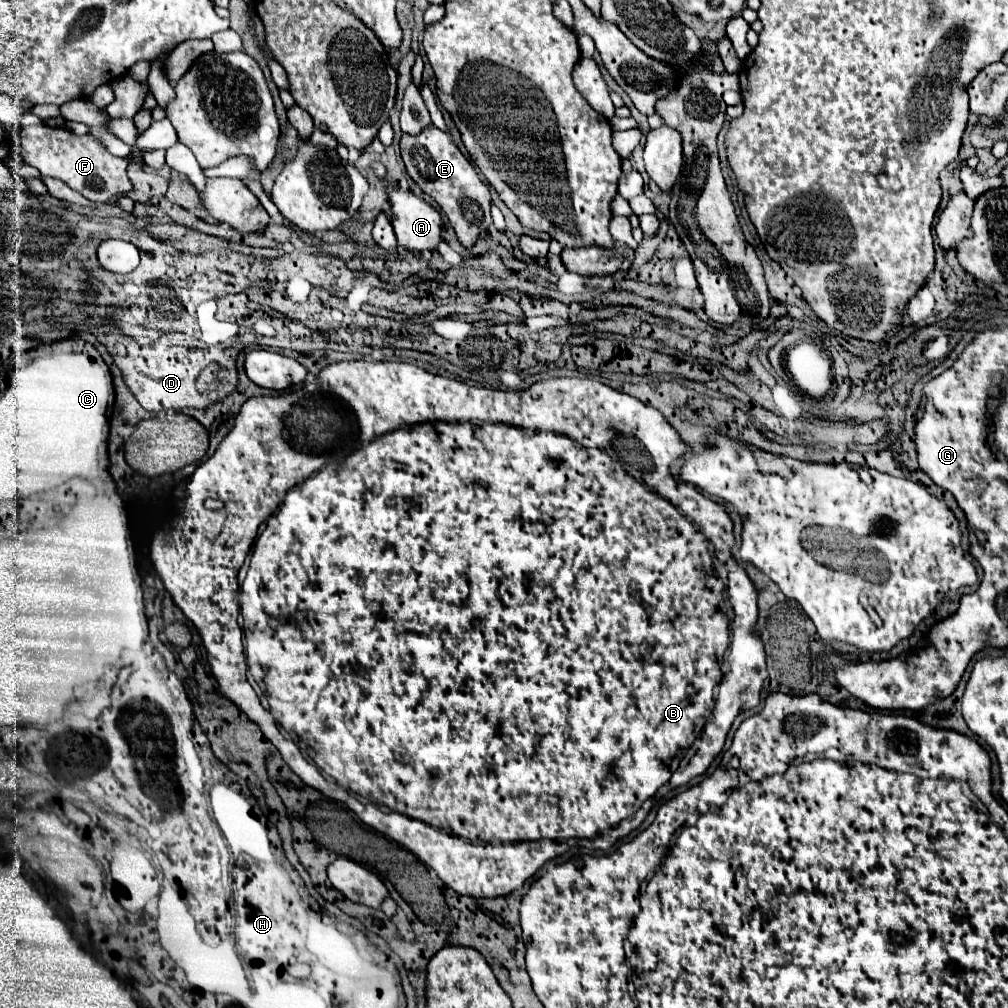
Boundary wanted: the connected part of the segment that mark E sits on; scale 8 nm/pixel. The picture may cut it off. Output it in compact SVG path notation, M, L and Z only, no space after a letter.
M436 126L426 128L426 132L422 132L420 136L402 134L400 150L410 178L420 186L424 194L436 200L436 204L448 216L460 244L470 250L480 234L488 232L488 228L492 226L490 186L476 174L470 160L466 160L464 154L456 148L450 134L438 130Z

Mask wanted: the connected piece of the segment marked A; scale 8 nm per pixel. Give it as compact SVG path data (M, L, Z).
M390 188L392 204L392 226L398 244L410 252L436 252L442 242L442 216L428 202L402 192L402 188Z

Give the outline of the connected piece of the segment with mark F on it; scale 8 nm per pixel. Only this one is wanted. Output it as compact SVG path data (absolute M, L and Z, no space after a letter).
M44 124L26 126L18 134L20 138L20 158L38 168L42 176L58 178L68 184L72 190L80 192L84 198L92 202L108 202L116 196L124 196L132 192L132 182L126 176L128 158L112 156L102 144L98 144L90 134L74 136L64 128L50 128Z

